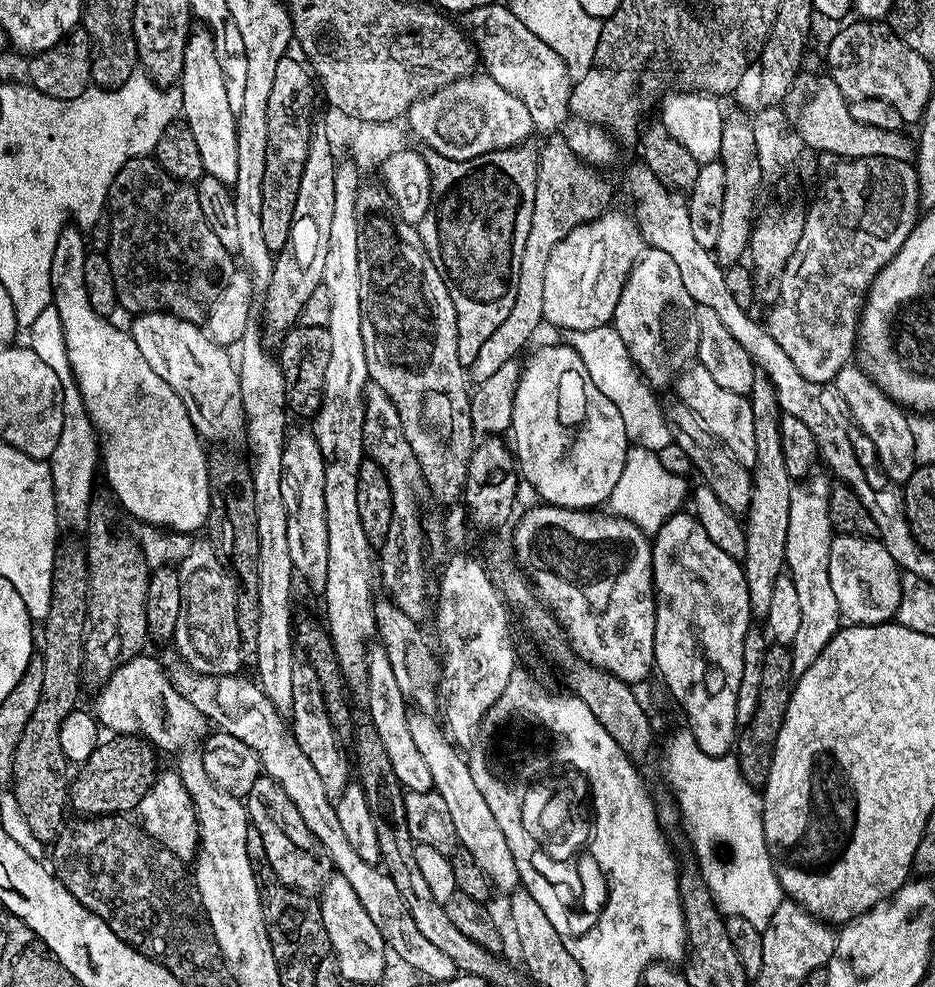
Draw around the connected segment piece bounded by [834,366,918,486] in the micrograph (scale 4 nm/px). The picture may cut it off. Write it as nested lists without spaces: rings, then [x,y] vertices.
[[[859,366],[838,370],[834,387],[846,402],[852,420],[860,427],[862,434],[866,434],[866,438],[874,442],[880,469],[888,475],[893,485],[903,486],[918,466],[914,454],[914,434],[910,432],[908,421],[909,413],[886,395]]]

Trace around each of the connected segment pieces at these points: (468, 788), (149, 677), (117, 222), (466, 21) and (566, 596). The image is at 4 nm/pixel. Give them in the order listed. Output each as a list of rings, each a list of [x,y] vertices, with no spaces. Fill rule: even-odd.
[[[413,711],[411,715],[407,717],[410,735],[418,746],[422,758],[426,758],[426,766],[430,766],[433,789],[442,794],[446,807],[450,810],[459,847],[474,854],[474,862],[482,866],[482,870],[488,876],[489,884],[497,893],[511,894],[517,891],[521,887],[521,882],[514,854],[510,854],[510,845],[506,842],[506,834],[502,834],[502,826],[498,826],[490,806],[486,806],[486,798],[482,798],[482,793],[478,791],[474,774],[470,774],[468,769],[467,759],[456,753],[457,745],[449,739],[439,723],[435,724],[435,719],[417,711]]]
[[[148,655],[133,656],[99,685],[94,715],[103,727],[105,724],[109,728],[109,733],[143,738],[154,748],[175,753],[191,745],[188,744],[191,740],[199,741],[210,725],[193,703],[178,692],[167,671],[163,667],[160,669],[159,662]]]
[[[139,156],[126,161],[112,179],[112,185],[108,187],[106,214],[112,219],[106,255],[110,274],[114,274],[117,305],[131,314],[168,312],[183,320],[203,321],[238,268],[233,253],[228,252],[226,246],[218,242],[214,230],[210,230],[210,222],[206,222],[202,214],[195,187],[174,179],[154,159]]]
[[[490,2],[486,6],[478,6],[463,13],[462,24],[482,64],[488,67],[485,68],[487,75],[492,76],[494,82],[498,82],[498,86],[502,86],[507,92],[513,92],[524,103],[526,110],[530,110],[532,126],[537,133],[552,132],[564,119],[569,119],[568,99],[572,94],[573,81],[570,79],[568,67],[564,65],[560,55],[550,50],[550,46],[546,46],[546,42],[542,42],[538,34],[534,34],[534,30],[526,30],[526,22],[522,22],[513,14],[507,3]]]
[[[541,503],[533,506],[523,513],[524,517],[520,521],[515,521],[516,529],[510,533],[513,549],[528,548],[528,564],[526,560],[526,571],[540,597],[559,620],[565,632],[568,633],[569,641],[580,659],[588,664],[598,666],[610,674],[614,674],[619,680],[624,680],[627,684],[639,685],[639,680],[644,680],[648,676],[648,671],[653,671],[656,659],[654,658],[654,614],[656,613],[656,587],[652,581],[652,540],[647,536],[645,529],[639,528],[633,520],[625,520],[623,516],[607,514],[603,516],[600,510],[585,510],[583,508],[559,508],[553,504]]]

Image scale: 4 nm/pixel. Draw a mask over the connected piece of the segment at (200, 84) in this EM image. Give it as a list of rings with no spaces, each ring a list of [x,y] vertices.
[[[200,26],[197,32],[195,29],[188,33],[179,88],[178,104],[182,109],[183,119],[194,136],[205,173],[218,178],[218,182],[235,185],[238,178],[236,113],[230,110],[230,102],[226,99],[226,78],[222,78],[222,66],[216,57],[214,38],[207,27]]]

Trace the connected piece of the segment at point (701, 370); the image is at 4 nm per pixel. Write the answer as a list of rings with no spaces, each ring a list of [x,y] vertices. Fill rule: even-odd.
[[[699,362],[693,363],[680,373],[674,388],[680,391],[679,403],[686,405],[703,422],[708,433],[716,437],[738,463],[745,466],[756,463],[754,414],[751,403],[745,397],[718,386],[718,382],[710,378],[710,370],[706,370],[706,366]]]

